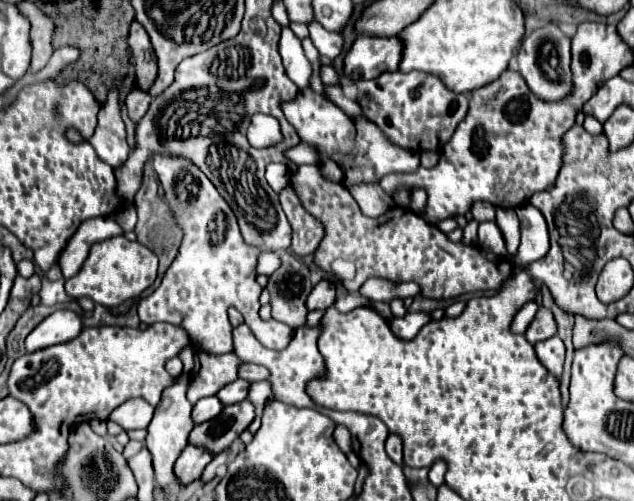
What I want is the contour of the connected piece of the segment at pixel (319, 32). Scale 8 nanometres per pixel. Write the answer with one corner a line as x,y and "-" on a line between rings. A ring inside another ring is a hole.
319,22
308,24
309,37
315,48
321,52
321,56
337,58
343,50
343,36
335,32
327,32

